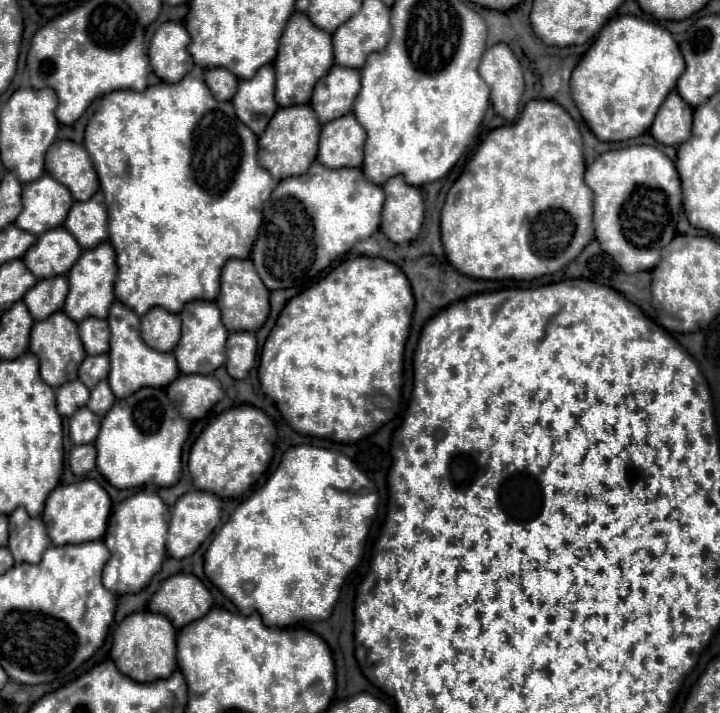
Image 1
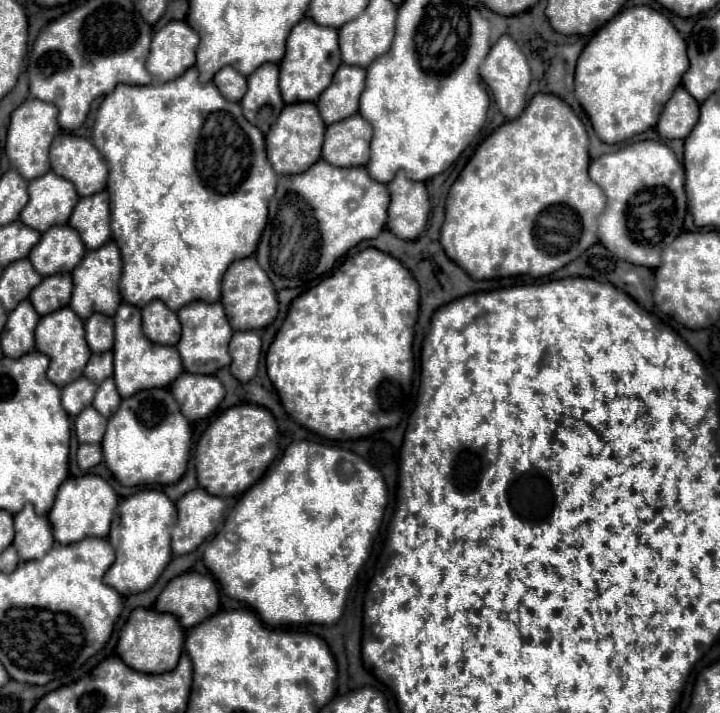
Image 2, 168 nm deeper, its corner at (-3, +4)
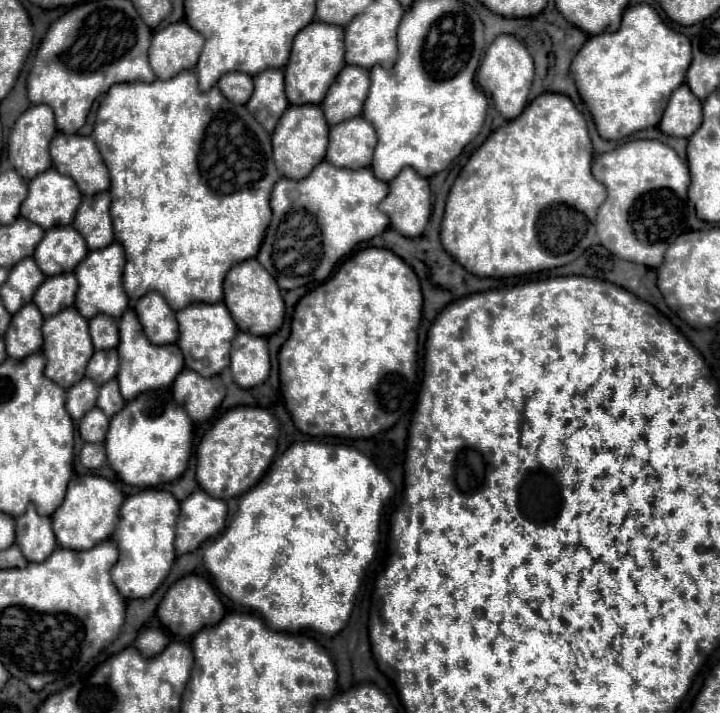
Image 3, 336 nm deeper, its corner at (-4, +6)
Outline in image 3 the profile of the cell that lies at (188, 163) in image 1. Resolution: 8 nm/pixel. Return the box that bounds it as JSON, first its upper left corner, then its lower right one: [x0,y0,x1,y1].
[92,70,280,310]

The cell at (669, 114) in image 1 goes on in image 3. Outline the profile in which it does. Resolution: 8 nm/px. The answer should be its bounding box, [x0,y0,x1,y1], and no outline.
[660,84,702,136]

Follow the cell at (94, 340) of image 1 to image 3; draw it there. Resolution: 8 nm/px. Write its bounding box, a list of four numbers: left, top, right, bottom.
[90,316,118,350]

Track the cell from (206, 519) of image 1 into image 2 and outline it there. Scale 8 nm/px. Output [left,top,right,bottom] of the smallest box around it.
[173,488,225,554]

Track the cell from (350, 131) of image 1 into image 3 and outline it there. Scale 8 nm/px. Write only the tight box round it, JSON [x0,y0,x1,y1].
[326,116,374,168]

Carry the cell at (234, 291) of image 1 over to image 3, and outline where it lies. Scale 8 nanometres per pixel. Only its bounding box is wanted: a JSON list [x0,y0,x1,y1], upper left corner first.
[224,258,284,336]

